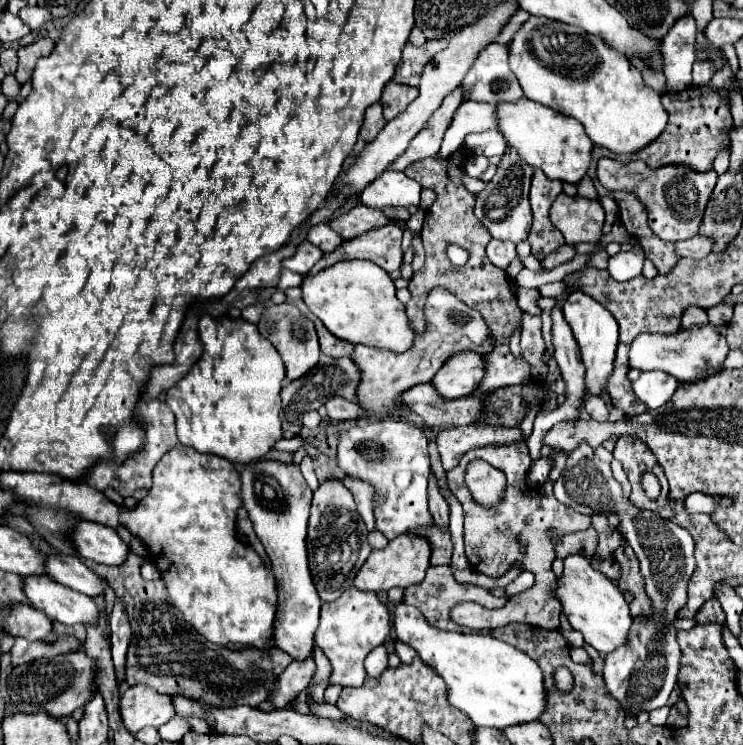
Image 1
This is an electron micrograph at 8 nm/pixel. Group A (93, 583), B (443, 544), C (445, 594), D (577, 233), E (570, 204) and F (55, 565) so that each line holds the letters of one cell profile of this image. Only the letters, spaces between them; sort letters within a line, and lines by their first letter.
A F
B
C
D E

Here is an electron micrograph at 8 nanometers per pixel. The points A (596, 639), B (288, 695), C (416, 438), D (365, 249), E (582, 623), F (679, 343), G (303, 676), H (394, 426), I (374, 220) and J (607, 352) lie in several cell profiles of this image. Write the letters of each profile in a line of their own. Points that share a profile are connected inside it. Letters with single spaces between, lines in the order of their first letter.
A E
B G
C H
D
F
I
J

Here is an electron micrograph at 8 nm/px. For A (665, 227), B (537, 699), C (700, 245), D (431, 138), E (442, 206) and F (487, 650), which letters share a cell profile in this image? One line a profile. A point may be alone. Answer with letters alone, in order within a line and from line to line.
A
B F
C
D
E

